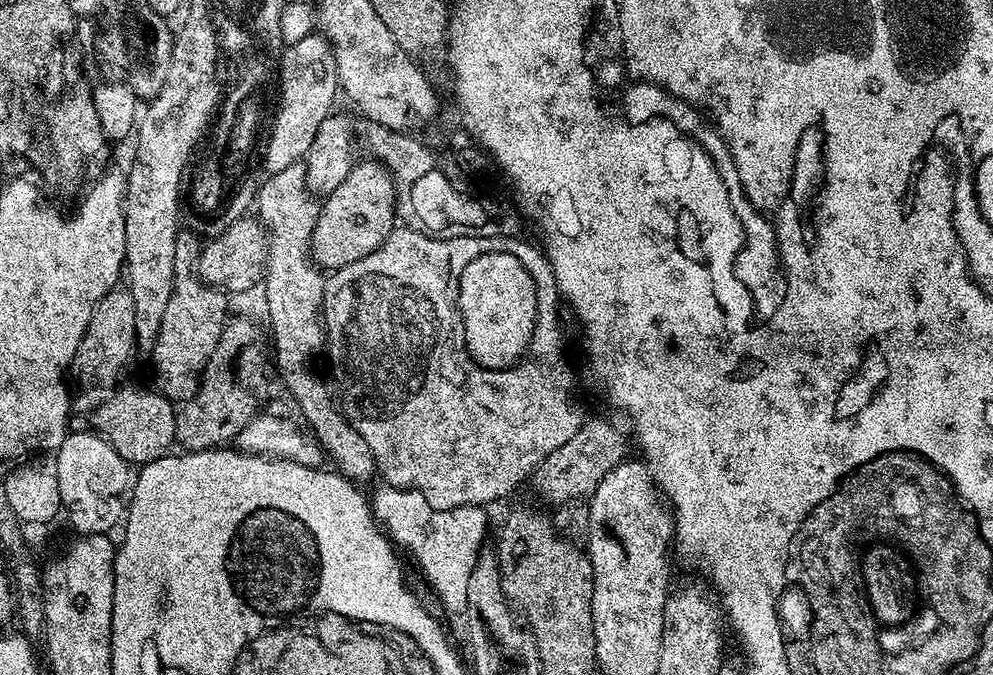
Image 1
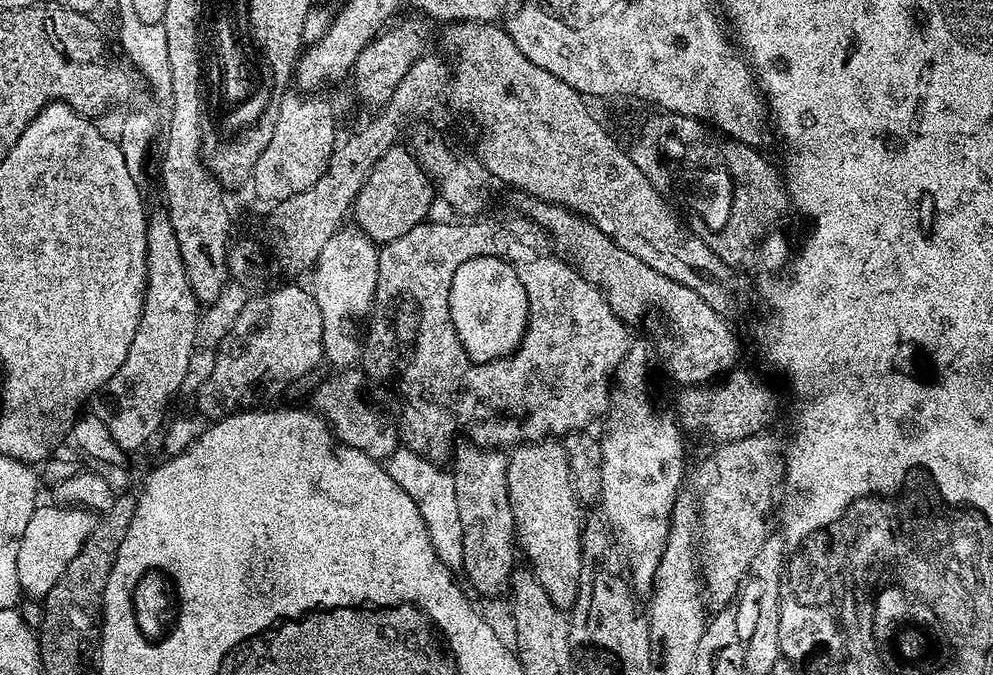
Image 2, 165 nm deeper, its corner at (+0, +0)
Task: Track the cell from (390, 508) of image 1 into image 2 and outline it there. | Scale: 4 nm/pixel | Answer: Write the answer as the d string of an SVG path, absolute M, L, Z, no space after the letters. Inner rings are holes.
M397 447L394 454L388 457L384 464L387 473L418 506L422 520L426 523L427 533L430 534L431 545L434 546L439 560L448 567L457 567L462 562L461 520L458 518L453 476L447 469L440 469L443 467L440 467L435 461L429 460L421 453L416 454L414 452L416 450L411 447L408 448Z

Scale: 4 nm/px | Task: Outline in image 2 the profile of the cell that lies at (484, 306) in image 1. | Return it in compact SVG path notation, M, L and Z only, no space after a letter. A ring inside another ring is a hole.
M475 256L454 272L448 313L465 357L474 364L488 364L507 359L520 347L528 324L528 299L508 261L501 257Z

